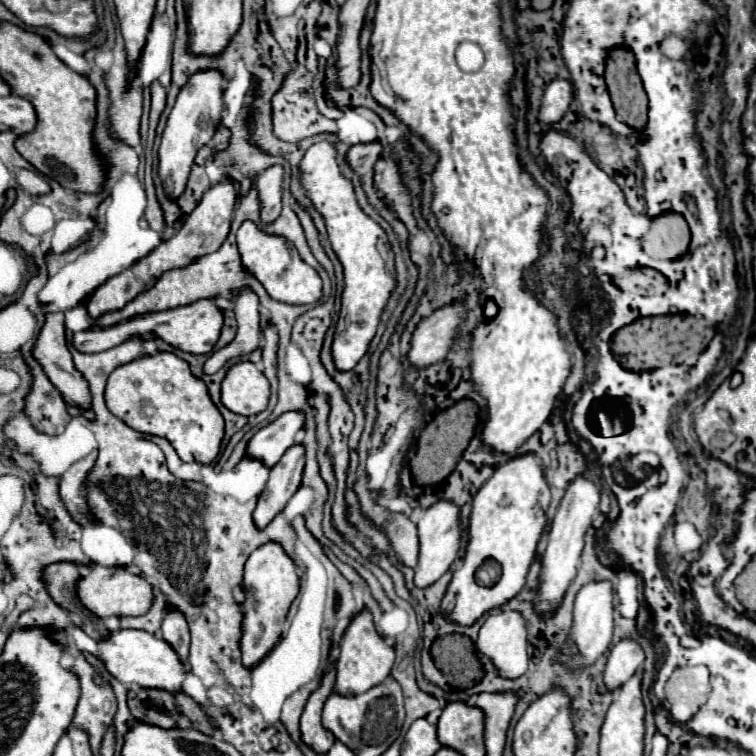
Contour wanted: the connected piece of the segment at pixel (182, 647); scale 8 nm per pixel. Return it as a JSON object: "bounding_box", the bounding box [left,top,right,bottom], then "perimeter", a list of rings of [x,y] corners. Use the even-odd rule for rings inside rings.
{"bounding_box":[162,613,190,663],"perimeter":[[[166,613],[162,621],[162,639],[178,653],[180,661],[186,663],[188,647],[190,647],[190,633],[182,613]]]}

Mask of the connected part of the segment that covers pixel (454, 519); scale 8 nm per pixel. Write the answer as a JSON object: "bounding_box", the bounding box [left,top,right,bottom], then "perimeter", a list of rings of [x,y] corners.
{"bounding_box":[411,501,460,589],"perimeter":[[[438,501],[430,509],[423,509],[417,505],[411,520],[418,527],[418,541],[420,541],[420,555],[418,567],[414,569],[414,587],[426,589],[436,583],[452,565],[458,549],[460,549],[460,509],[456,505],[448,505],[448,501]]]}

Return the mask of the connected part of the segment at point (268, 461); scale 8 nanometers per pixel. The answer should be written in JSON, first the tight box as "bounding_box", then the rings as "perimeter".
{"bounding_box":[244,413,304,469],"perimeter":[[[284,413],[274,423],[262,427],[254,437],[248,441],[244,449],[244,457],[260,461],[264,467],[272,469],[284,451],[292,447],[296,433],[304,425],[304,413]]]}

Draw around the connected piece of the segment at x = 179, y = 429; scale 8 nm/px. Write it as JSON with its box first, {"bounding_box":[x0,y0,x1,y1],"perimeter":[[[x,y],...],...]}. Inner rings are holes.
{"bounding_box":[106,353,224,465],"perimeter":[[[156,353],[156,355],[140,357],[116,367],[110,373],[106,383],[106,407],[110,409],[112,415],[122,419],[128,427],[140,433],[150,433],[150,435],[168,439],[170,445],[176,449],[178,457],[186,463],[196,461],[200,465],[208,465],[220,453],[220,443],[224,437],[224,419],[216,409],[216,405],[212,403],[206,385],[200,379],[196,379],[190,373],[188,363],[176,357],[174,353]]]}

